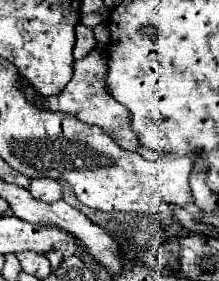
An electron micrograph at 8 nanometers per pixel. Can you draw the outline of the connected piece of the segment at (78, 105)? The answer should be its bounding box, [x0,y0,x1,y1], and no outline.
[21,51,143,151]

